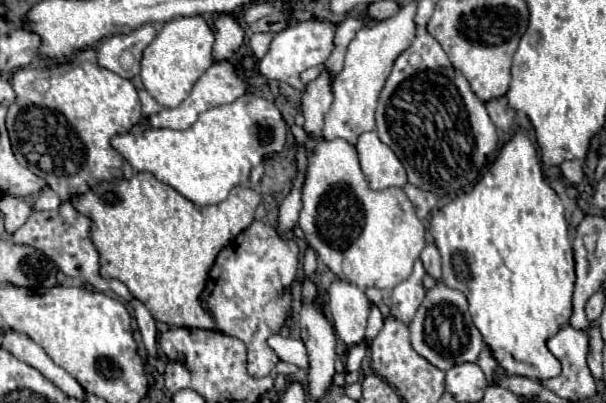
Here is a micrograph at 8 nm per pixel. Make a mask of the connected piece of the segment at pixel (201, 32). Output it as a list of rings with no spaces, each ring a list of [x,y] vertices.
[[[179,17],[161,27],[157,37],[145,47],[141,59],[141,81],[145,91],[161,107],[177,107],[189,93],[195,81],[213,65],[211,47],[213,31],[203,17]]]

